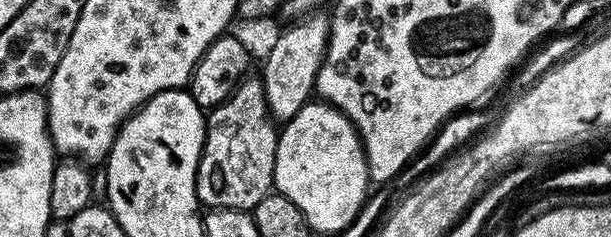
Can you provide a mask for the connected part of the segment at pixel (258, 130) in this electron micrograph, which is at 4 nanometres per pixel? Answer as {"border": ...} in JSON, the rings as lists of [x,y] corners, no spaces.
{"border":[[[246,76],[226,101],[207,113],[205,146],[197,168],[197,200],[209,209],[252,211],[274,188],[279,129],[265,98],[264,80],[253,76]]]}

